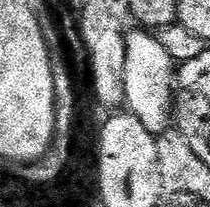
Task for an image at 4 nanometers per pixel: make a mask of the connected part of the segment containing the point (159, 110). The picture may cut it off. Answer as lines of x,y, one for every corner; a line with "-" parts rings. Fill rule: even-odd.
141,28
133,31
130,31
125,37
127,63
124,65
124,92
126,105
130,113
133,113
143,124
143,128
156,136
170,129
173,120
175,63
156,35

